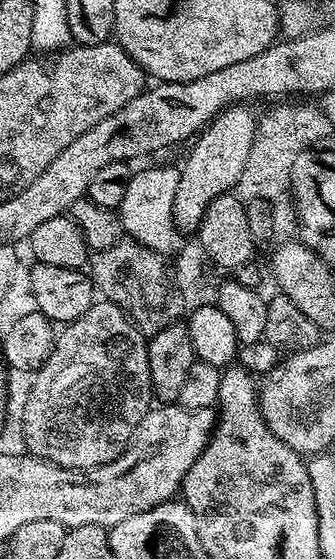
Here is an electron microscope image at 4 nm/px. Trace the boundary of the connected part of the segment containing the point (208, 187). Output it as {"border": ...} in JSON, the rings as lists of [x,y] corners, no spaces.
{"border":[[[250,106],[228,107],[226,111],[215,116],[190,144],[191,152],[178,168],[180,181],[173,200],[172,221],[179,231],[198,232],[201,217],[205,209],[209,209],[209,201],[213,201],[219,195],[228,194],[238,184],[241,173],[245,173],[245,161],[249,161],[249,149],[253,145],[257,122],[257,115],[247,107]]]}

